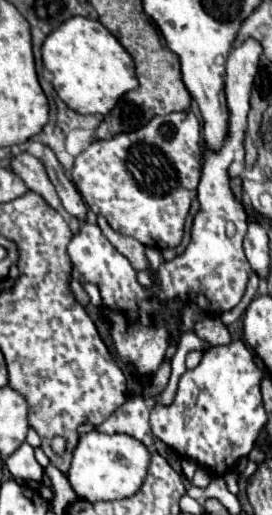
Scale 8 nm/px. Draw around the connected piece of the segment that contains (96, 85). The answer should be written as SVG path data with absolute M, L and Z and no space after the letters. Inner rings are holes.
M74 16L54 30L42 46L44 66L52 72L52 84L68 108L78 114L106 114L130 90L138 86L134 60L124 46L98 20Z

